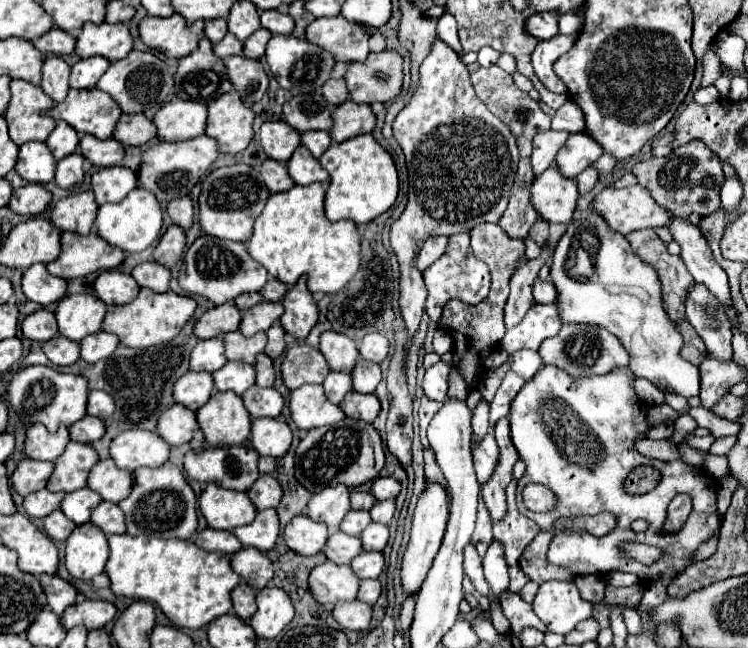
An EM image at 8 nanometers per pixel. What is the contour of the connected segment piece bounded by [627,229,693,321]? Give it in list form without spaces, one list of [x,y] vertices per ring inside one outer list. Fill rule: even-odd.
[[[641,229],[627,235],[633,253],[647,265],[651,265],[661,281],[663,307],[673,321],[685,317],[685,293],[693,285],[691,273],[685,269],[681,257],[669,255],[665,243],[655,235],[653,229]]]

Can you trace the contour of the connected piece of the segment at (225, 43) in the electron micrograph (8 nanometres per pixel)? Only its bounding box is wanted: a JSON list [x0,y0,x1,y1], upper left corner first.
[213,33,243,57]

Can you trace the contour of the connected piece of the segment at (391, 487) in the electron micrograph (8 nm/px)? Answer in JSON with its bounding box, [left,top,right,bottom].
[371,477,401,501]

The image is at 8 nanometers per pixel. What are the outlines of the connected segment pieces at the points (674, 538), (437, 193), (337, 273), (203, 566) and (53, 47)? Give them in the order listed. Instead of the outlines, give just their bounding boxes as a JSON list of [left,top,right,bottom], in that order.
[[509,365,721,585],[391,39,519,365],[247,183,361,293],[105,535,239,629],[33,29,75,55]]

